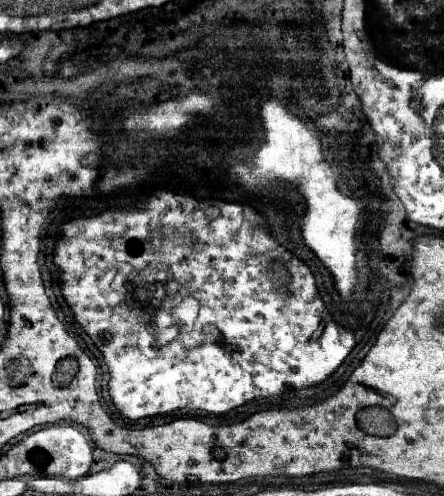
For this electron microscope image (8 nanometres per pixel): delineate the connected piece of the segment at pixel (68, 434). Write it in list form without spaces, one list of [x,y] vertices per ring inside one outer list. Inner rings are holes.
[[[53,424],[41,428],[25,436],[17,444],[13,444],[7,452],[9,452],[9,478],[31,474],[31,476],[61,476],[75,480],[85,476],[93,464],[91,444],[85,438],[85,434],[73,424]],[[25,470],[35,470],[35,472],[25,472]]]

